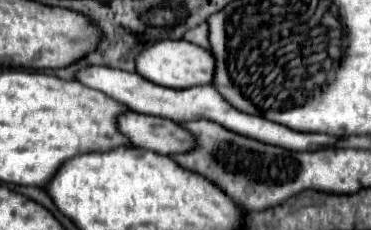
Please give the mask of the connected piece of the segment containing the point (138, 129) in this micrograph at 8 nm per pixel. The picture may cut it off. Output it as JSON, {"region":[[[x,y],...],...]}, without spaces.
{"region":[[[125,113],[119,117],[119,129],[135,147],[155,151],[159,155],[181,155],[195,149],[195,137],[179,123],[155,115]]]}

